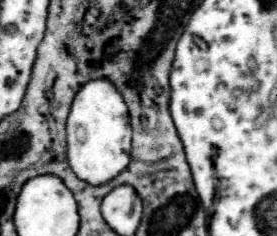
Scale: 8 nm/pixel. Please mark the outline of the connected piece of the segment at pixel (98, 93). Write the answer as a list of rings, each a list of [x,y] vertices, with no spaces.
[[[109,78],[89,80],[75,96],[67,118],[67,158],[71,170],[85,182],[99,186],[115,178],[129,164],[131,124],[123,96]]]

